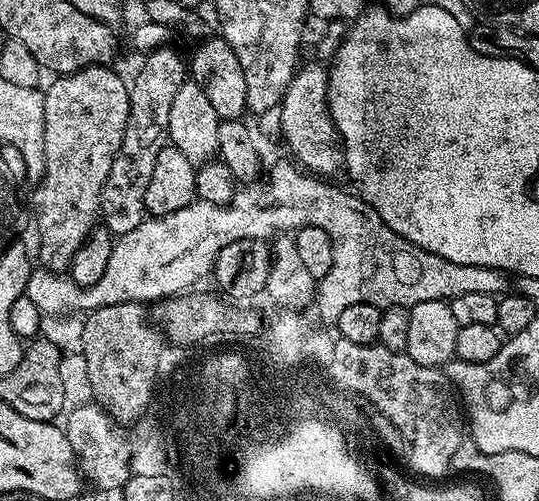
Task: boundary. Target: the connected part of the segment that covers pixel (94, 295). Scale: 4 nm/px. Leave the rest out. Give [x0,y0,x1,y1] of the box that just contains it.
[25,158,507,321]

